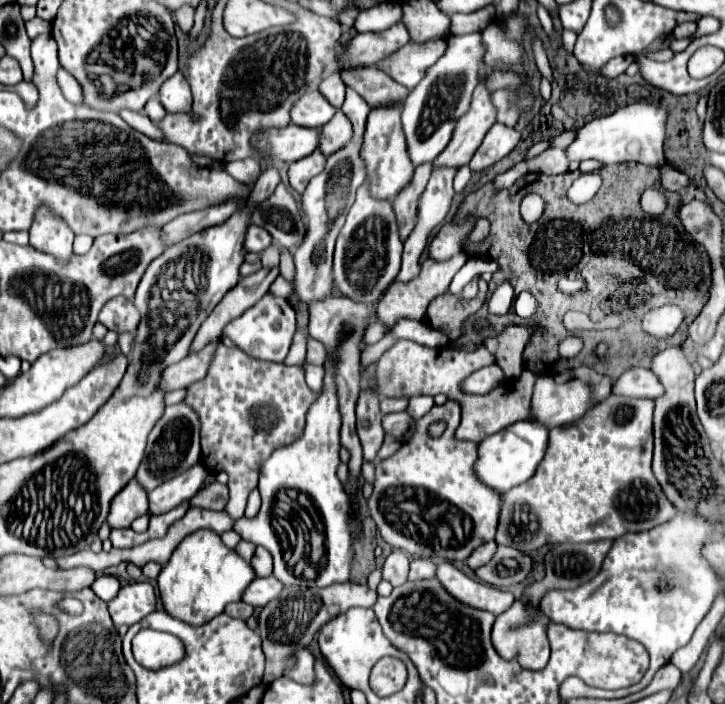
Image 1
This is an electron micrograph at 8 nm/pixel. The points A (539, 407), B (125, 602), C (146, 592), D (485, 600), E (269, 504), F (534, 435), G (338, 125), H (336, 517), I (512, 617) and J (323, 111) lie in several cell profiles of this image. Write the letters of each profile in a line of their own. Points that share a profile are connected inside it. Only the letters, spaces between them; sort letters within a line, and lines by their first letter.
A
B C
D
E H
F
G
I
J

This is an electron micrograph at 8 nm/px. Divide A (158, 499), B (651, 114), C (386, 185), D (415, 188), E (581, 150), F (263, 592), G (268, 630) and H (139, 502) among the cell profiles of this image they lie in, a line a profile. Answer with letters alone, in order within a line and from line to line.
A
B E
C
D
F
G
H

